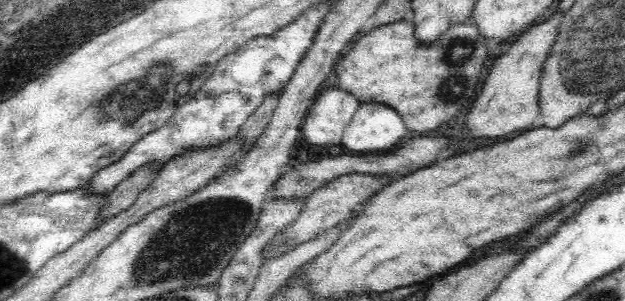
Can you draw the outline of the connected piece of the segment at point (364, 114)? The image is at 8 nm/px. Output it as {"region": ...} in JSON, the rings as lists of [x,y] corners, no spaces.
{"region":[[[361,104],[358,110],[353,114],[349,125],[346,125],[345,131],[342,133],[343,145],[345,145],[347,149],[355,151],[355,153],[365,153],[365,151],[383,151],[383,149],[391,149],[391,147],[387,147],[387,145],[399,145],[399,141],[403,139],[405,131],[407,131],[403,119],[401,119],[399,115],[395,115],[393,109],[385,109],[385,107],[381,107],[381,109],[377,109],[377,111],[371,111],[371,109],[365,107],[365,105],[371,104]]]}

